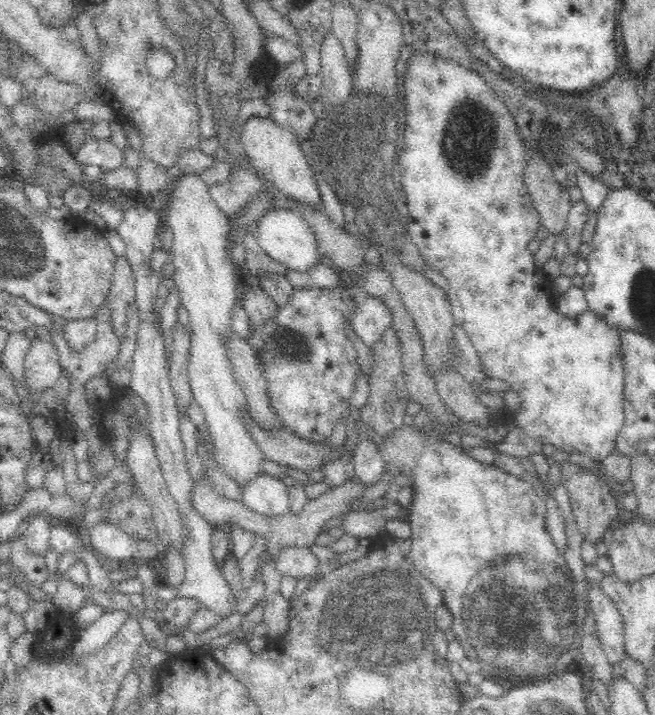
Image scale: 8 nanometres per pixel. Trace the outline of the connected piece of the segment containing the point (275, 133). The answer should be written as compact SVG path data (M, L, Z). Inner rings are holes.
M251 117L243 126L240 144L251 164L250 168L260 176L263 182L268 181L272 187L276 187L276 192L280 196L294 201L296 205L314 209L314 211L323 208L311 165L304 158L304 153L300 149L300 142L290 131L281 129L268 117Z

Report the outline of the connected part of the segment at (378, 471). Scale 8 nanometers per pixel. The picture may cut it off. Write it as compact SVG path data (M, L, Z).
M360 437L355 446L354 478L365 487L379 483L386 473L384 461L378 455L378 449L370 437Z

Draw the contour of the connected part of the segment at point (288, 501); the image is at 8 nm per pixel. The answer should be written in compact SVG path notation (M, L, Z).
M258 474L242 484L241 499L253 512L265 516L280 516L291 510L296 501L280 478L270 474Z

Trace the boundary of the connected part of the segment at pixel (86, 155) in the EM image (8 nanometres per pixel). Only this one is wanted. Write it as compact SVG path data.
M86 138L73 157L81 165L99 166L108 173L122 165L124 153L112 141Z

